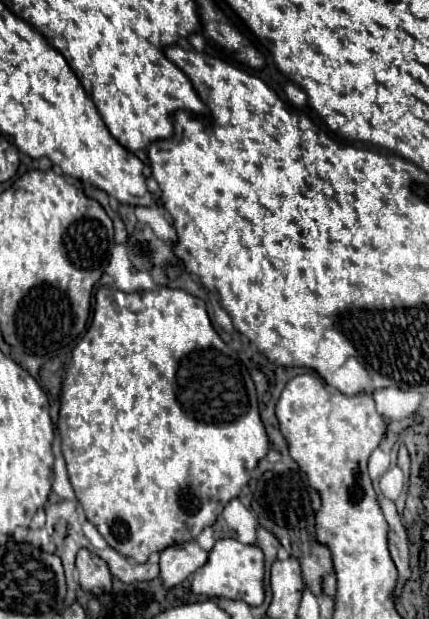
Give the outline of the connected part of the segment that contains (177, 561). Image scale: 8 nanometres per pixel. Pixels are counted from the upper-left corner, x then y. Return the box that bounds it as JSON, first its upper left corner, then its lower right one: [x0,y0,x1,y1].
[160,541,208,587]

